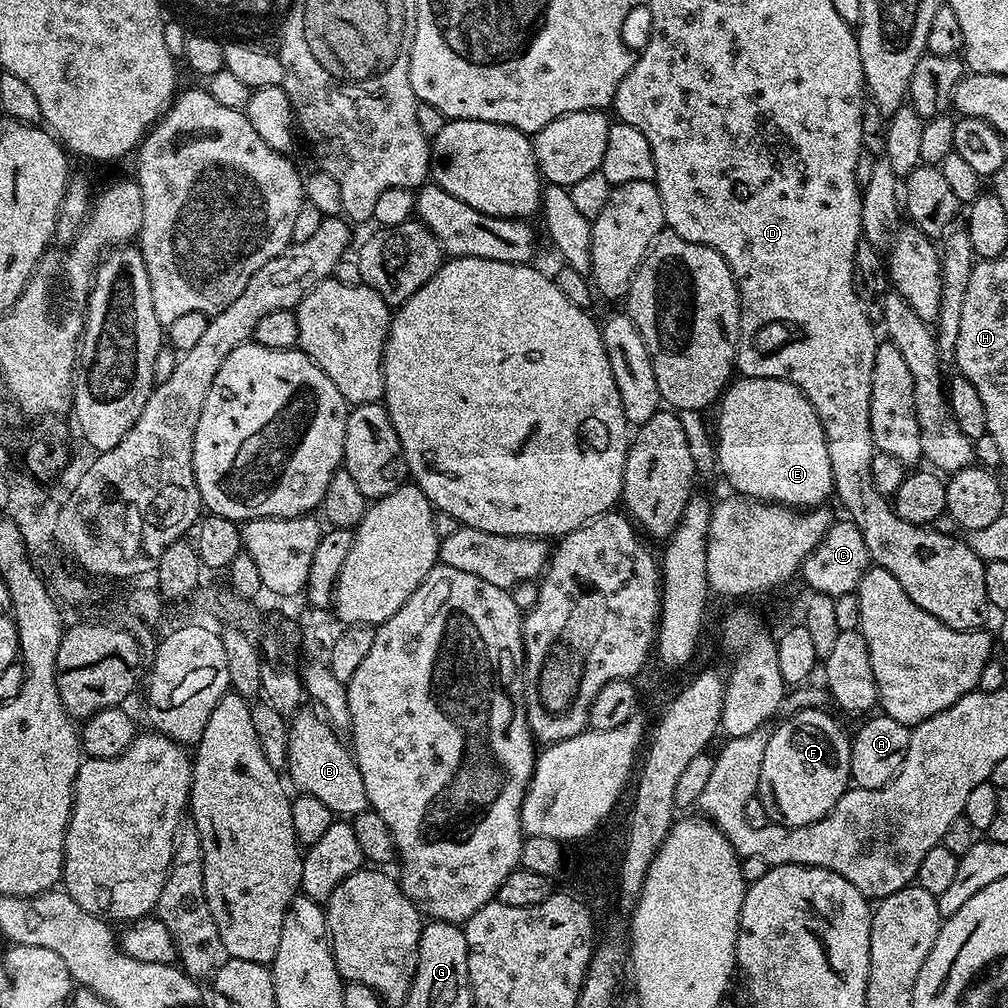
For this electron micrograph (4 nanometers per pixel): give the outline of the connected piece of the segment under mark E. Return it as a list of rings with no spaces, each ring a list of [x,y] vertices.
[[[745,376],[736,378],[729,383],[724,389],[719,401],[720,421],[717,422],[716,428],[714,424],[714,443],[716,446],[716,459],[718,461],[719,475],[724,475],[728,479],[728,484],[733,493],[752,497],[755,500],[763,500],[774,504],[791,506],[796,510],[813,509],[825,503],[827,496],[833,495],[832,471],[830,470],[830,454],[826,454],[826,438],[822,430],[822,422],[818,418],[818,414],[814,410],[814,406],[806,397],[798,391],[793,384],[785,380],[763,380],[762,378],[754,378],[753,376]]]

